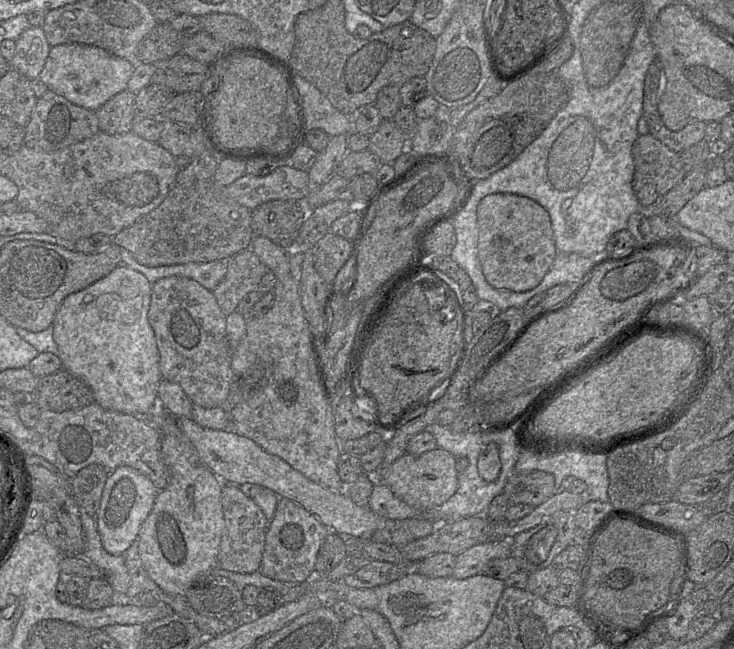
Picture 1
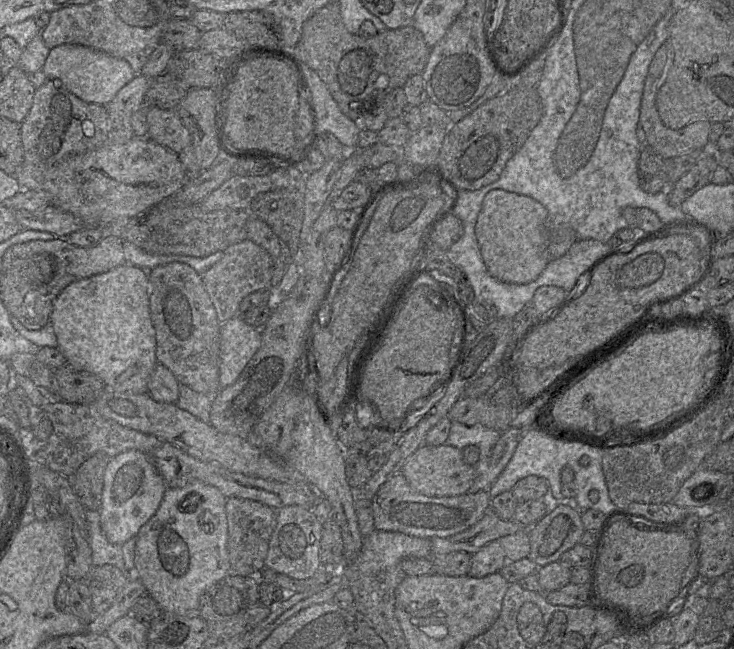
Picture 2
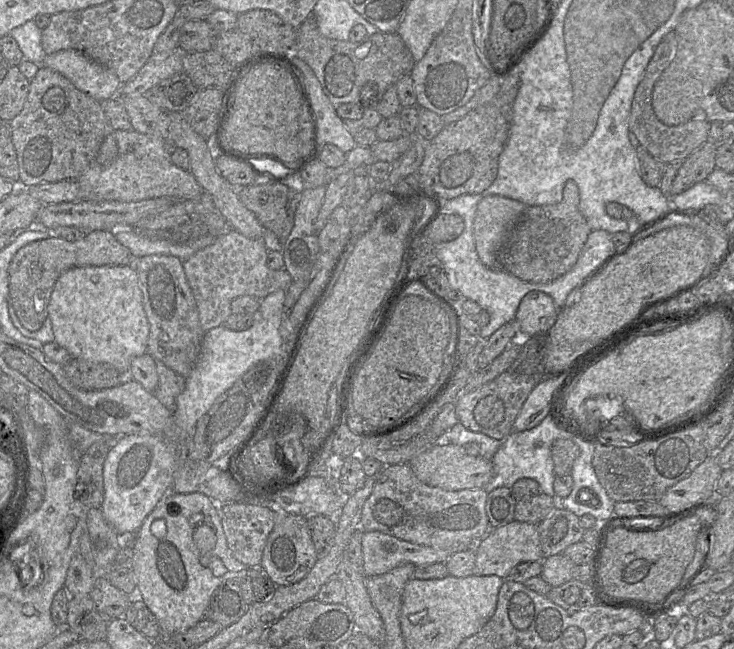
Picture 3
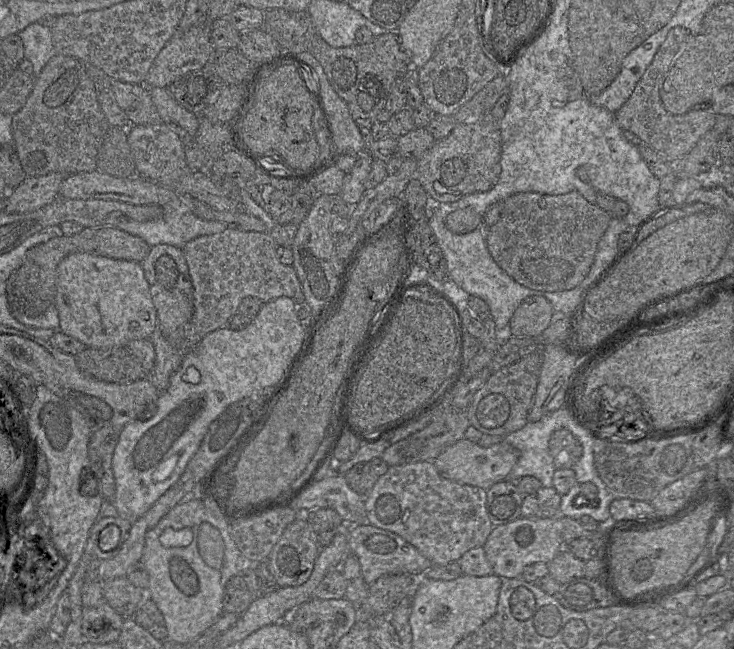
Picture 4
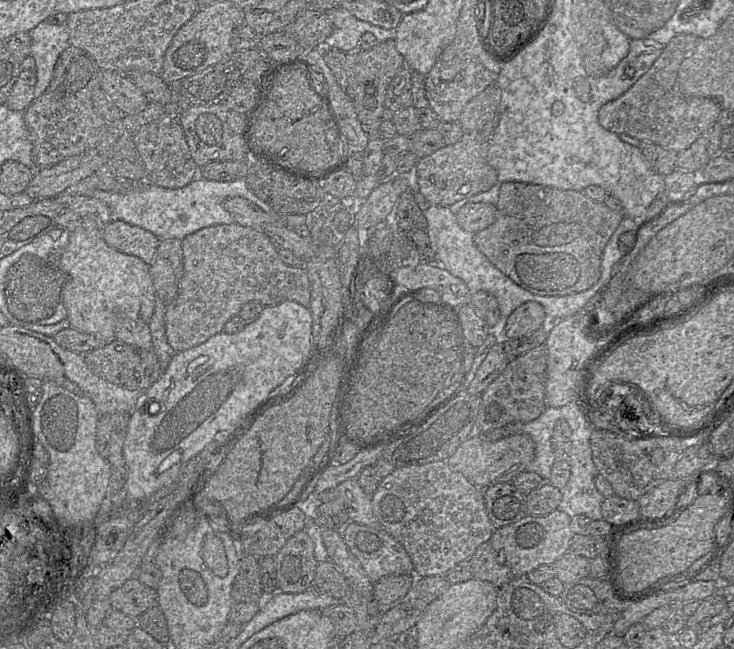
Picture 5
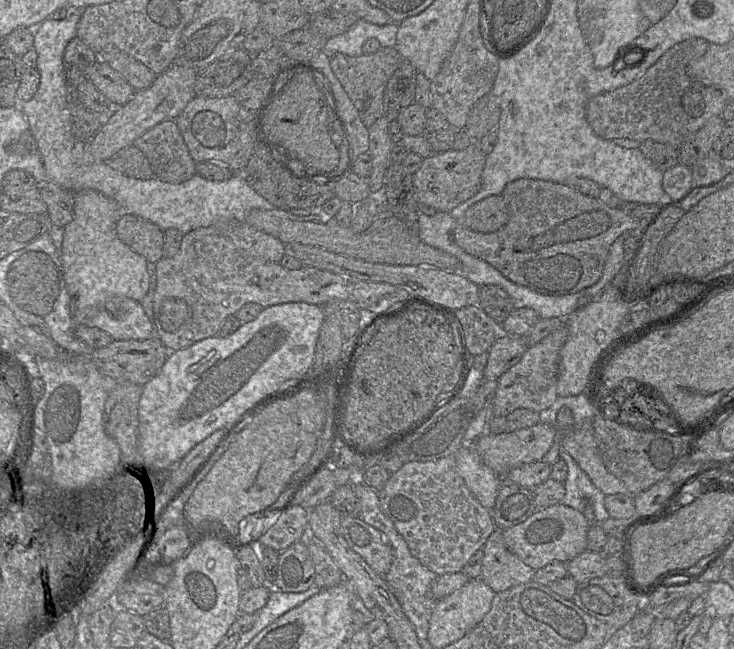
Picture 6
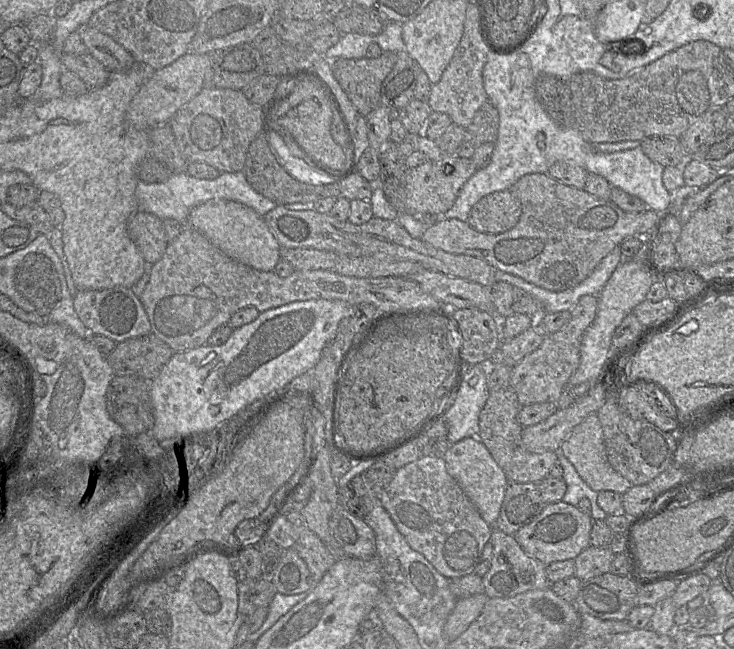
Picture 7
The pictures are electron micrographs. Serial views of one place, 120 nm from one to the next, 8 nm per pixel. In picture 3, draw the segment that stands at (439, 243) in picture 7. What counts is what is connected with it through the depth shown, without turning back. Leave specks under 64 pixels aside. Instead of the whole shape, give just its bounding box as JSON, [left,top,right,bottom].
[500,180,592,283]

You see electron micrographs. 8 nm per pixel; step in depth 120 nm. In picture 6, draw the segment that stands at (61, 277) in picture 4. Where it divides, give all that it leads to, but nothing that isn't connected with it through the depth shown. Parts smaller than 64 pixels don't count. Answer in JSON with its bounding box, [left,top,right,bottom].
[60,190,150,317]

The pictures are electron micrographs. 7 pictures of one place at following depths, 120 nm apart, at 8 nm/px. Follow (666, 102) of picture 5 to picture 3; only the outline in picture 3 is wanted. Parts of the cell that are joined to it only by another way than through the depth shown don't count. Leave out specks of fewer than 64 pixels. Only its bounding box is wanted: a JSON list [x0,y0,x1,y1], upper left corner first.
[629,30,711,164]

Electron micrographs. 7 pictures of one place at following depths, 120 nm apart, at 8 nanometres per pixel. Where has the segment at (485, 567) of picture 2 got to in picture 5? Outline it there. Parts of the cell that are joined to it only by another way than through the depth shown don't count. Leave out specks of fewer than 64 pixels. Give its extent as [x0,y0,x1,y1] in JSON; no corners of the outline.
[489,509,574,577]

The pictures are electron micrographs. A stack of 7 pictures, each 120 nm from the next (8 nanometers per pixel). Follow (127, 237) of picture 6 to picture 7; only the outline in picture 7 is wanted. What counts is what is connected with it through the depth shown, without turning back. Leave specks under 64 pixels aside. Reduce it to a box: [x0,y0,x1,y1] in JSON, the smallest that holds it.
[127,210,168,264]

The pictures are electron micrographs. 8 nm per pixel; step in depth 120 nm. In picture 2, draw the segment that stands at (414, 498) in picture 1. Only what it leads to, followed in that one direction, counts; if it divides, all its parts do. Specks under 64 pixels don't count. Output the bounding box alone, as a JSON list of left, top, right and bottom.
[400,444,475,497]

